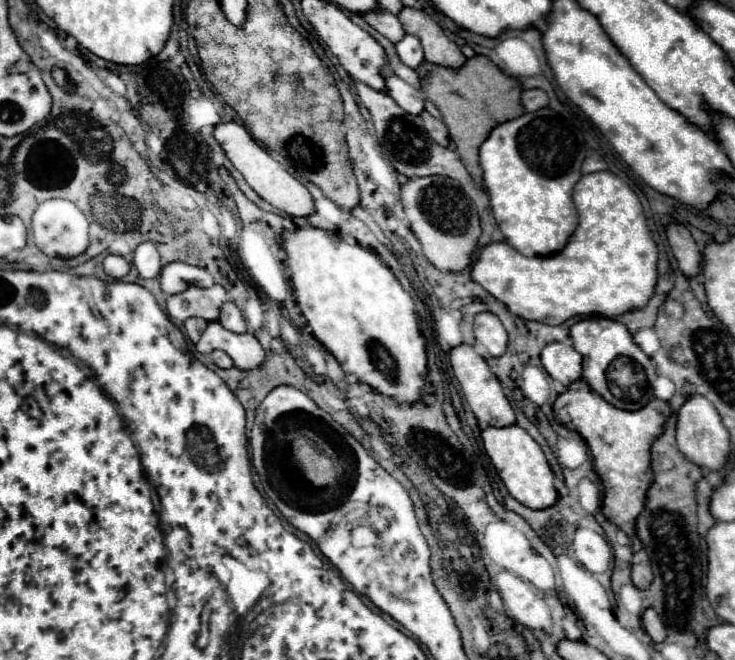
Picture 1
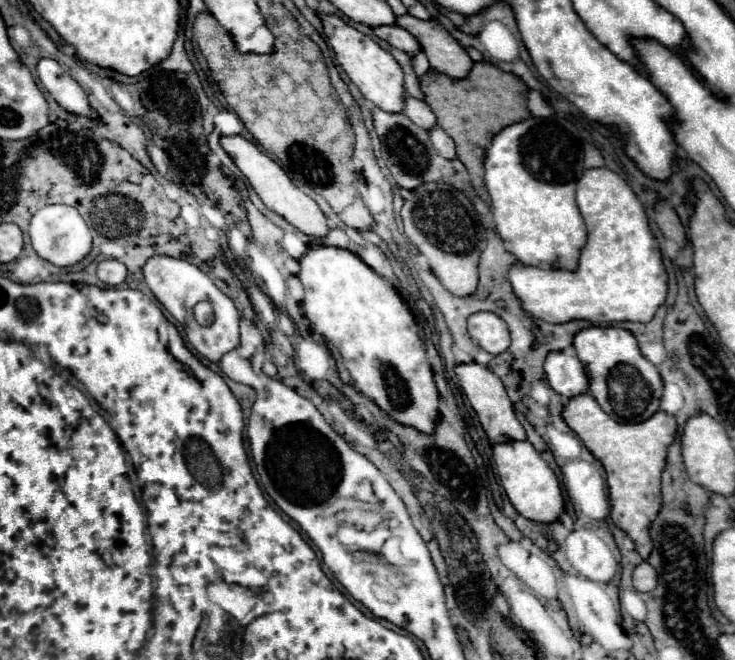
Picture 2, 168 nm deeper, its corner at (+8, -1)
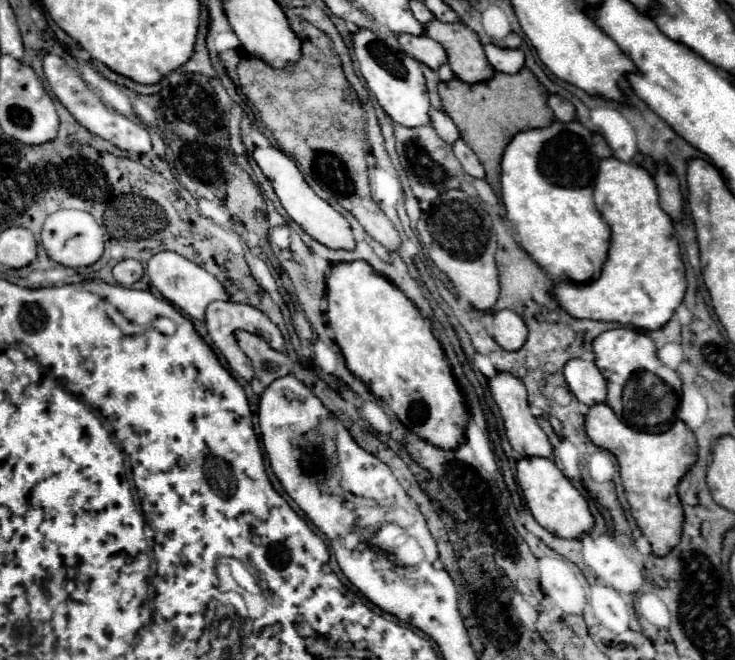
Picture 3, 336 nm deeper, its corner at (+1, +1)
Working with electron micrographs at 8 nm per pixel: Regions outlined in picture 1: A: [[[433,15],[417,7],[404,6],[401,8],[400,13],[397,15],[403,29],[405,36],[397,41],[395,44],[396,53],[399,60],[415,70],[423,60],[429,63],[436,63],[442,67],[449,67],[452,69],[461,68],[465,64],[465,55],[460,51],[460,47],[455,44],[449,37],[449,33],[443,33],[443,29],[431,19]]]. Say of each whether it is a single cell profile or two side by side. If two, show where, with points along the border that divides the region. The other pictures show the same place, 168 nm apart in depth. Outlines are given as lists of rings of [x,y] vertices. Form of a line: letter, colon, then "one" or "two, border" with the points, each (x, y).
A: two, border (405, 34), (412, 34), (418, 40), (423, 49), (424, 59)

